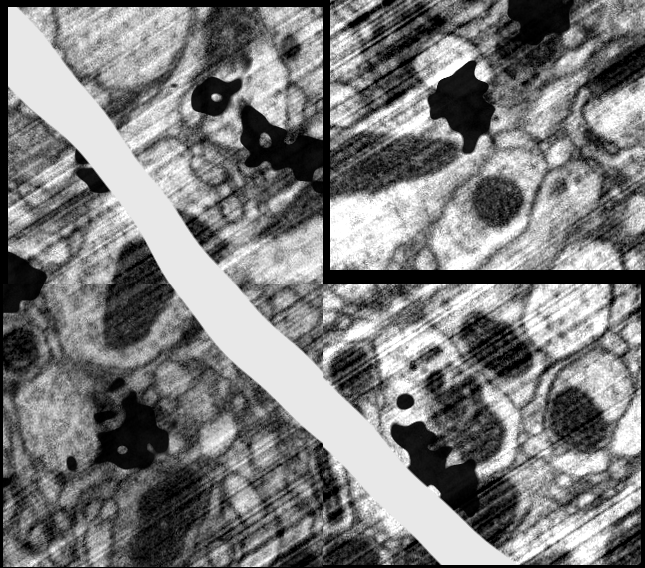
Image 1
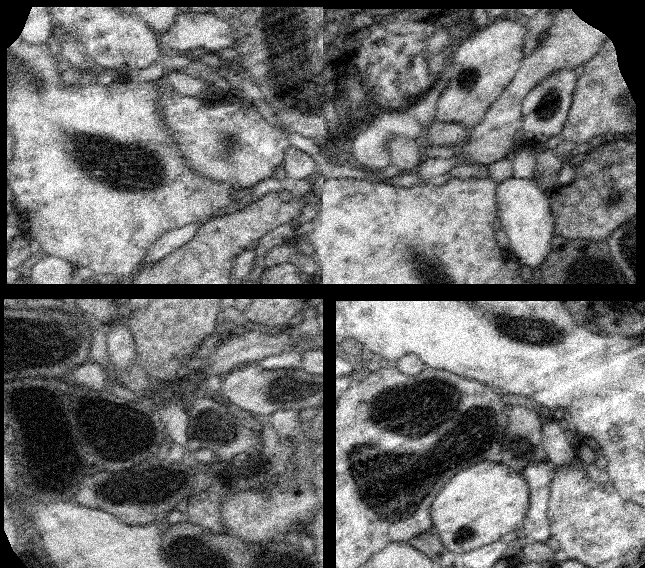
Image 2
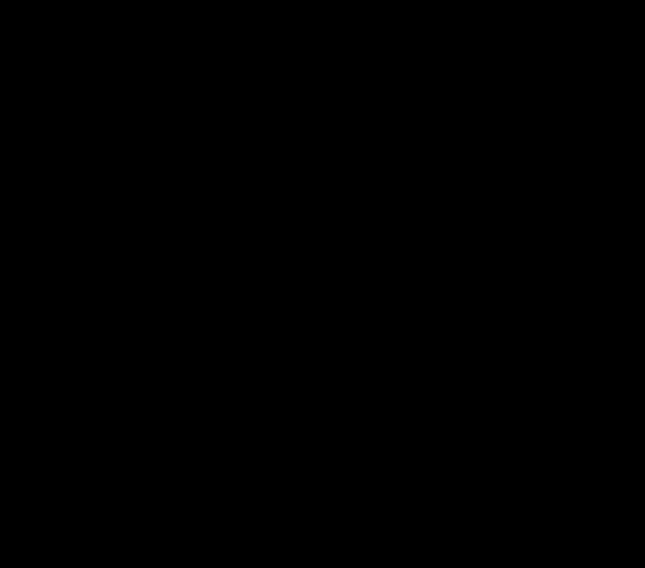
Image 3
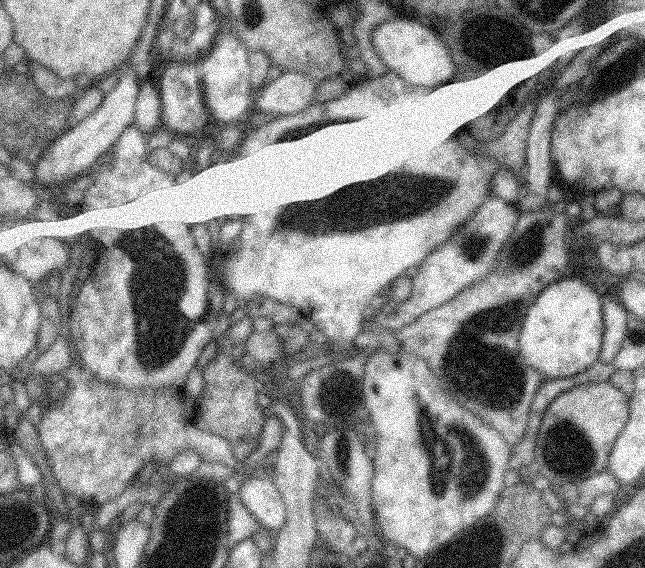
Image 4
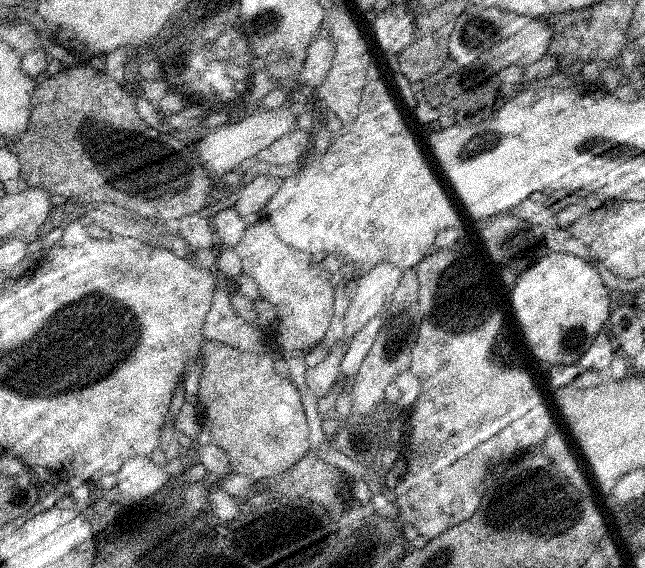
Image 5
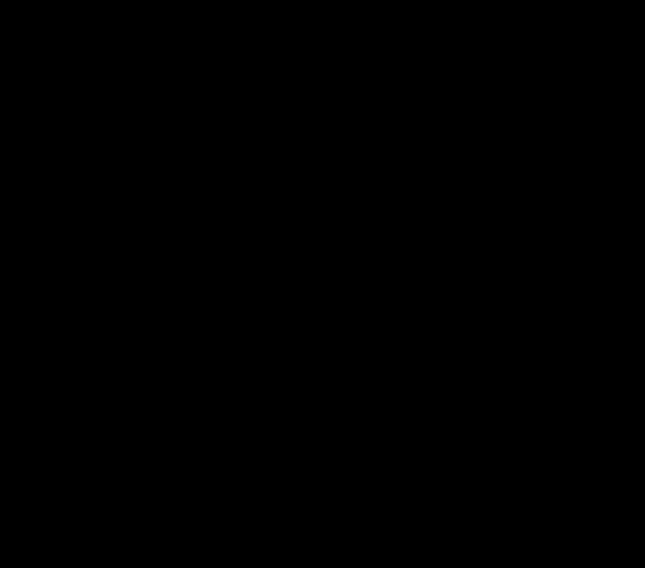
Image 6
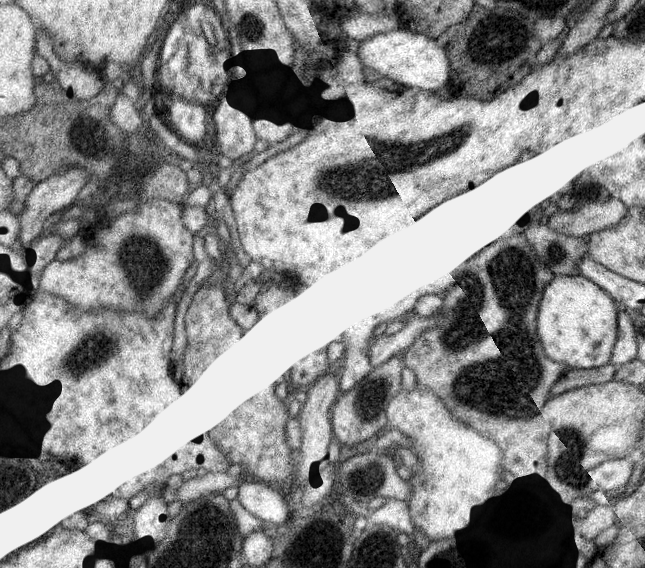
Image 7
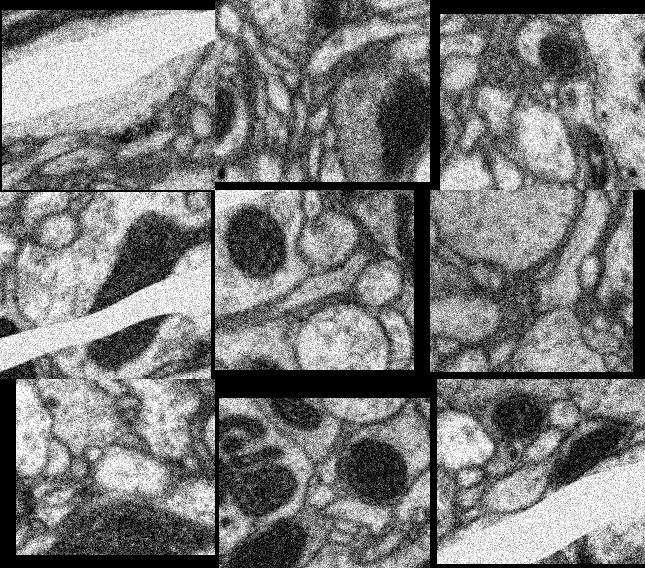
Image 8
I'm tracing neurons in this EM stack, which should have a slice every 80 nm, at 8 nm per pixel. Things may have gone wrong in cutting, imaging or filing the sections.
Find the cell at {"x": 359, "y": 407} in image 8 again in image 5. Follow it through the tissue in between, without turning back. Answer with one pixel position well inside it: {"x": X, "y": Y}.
{"x": 560, "y": 303}

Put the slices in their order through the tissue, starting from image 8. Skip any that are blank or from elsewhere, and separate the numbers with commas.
8, 1, 4, 7, 2, 5

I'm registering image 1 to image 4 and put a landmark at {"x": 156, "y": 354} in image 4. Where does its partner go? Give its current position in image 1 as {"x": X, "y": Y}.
{"x": 129, "y": 328}

